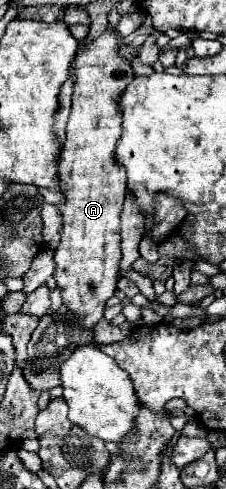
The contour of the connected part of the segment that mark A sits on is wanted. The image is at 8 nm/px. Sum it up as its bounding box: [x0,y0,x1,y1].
[54,28,134,328]

